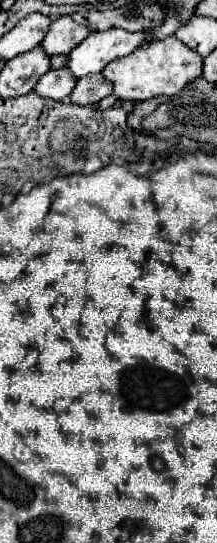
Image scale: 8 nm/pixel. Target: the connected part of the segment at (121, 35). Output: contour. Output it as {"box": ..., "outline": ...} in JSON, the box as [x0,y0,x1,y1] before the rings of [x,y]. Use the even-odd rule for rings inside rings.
{"box":[65,28,153,78],"outline":[[[121,28],[93,32],[67,54],[65,68],[75,78],[87,76],[91,72],[101,72],[111,60],[131,54],[131,50],[145,44],[147,40],[153,38],[147,38],[147,34],[141,32],[127,32]]]}

